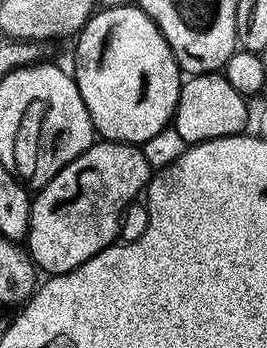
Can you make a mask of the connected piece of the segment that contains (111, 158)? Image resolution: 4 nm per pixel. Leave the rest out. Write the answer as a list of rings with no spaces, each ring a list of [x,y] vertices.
[[[95,141],[76,160],[69,162],[47,186],[33,195],[30,204],[30,233],[28,253],[43,275],[67,274],[80,264],[96,256],[105,246],[115,245],[119,237],[118,225],[122,222],[122,209],[145,191],[152,177],[152,169],[146,162],[143,151],[134,144]]]

